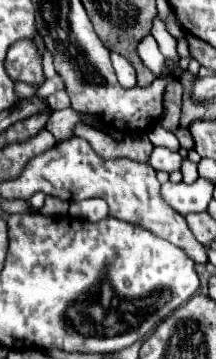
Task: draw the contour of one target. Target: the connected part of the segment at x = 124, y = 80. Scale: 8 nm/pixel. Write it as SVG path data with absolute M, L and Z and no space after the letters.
M110 52L110 60L112 60L112 66L114 66L114 70L116 70L118 82L120 82L124 88L136 86L136 72L134 72L132 64L130 64L124 56L120 56L120 54L116 54L116 52Z

